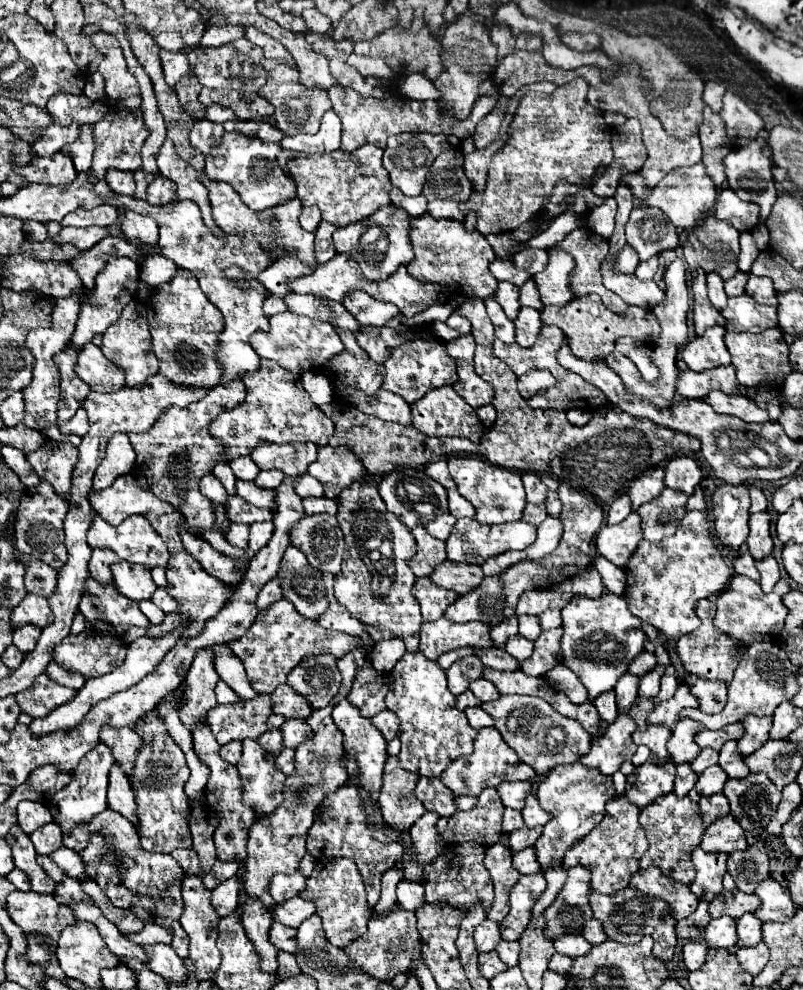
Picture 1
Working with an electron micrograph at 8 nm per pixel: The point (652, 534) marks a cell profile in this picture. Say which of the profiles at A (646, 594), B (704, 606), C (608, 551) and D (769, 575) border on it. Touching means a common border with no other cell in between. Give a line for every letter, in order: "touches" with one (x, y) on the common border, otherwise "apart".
A: touches (668, 536)
B: apart
C: touches (640, 524)
D: apart

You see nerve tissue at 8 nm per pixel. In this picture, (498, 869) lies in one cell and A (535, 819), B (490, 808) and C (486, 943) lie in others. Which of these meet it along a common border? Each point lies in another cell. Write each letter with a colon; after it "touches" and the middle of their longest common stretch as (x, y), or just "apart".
A: apart
B: touches (495, 843)
C: touches (492, 920)

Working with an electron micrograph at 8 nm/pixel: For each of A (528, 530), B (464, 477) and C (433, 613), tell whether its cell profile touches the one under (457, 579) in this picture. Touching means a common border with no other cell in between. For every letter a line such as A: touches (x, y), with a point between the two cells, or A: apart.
A: touches (463, 562)
B: apart
C: touches (442, 586)

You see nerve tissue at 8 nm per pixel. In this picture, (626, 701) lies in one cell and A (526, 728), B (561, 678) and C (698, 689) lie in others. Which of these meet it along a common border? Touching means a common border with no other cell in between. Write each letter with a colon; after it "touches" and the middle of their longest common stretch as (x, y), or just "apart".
A: apart
B: apart
C: apart

